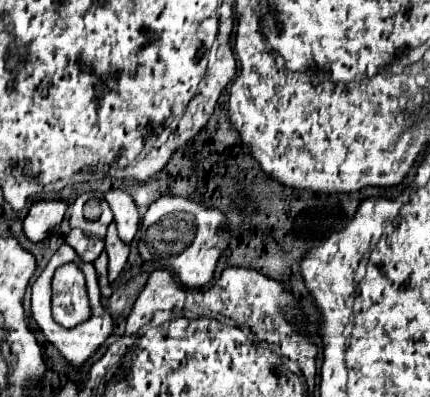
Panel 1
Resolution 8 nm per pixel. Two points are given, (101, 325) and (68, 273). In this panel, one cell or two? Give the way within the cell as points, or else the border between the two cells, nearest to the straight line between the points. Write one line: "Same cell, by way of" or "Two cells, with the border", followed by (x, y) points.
Two cells, with the border (51, 302), (53, 319), (63, 328), (73, 329), (91, 319), (92, 310), (86, 289), (86, 278), (77, 266), (77, 263), (73, 262)

